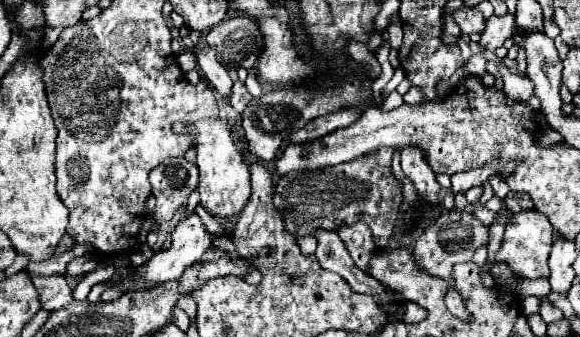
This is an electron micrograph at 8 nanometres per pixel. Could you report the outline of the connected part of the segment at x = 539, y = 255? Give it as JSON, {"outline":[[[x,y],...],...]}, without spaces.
{"outline":[[[536,209],[514,213],[512,219],[508,221],[508,225],[506,225],[506,233],[504,233],[504,239],[502,239],[502,245],[500,245],[498,253],[484,263],[484,269],[490,273],[490,267],[494,263],[504,263],[504,265],[508,265],[508,269],[514,271],[516,277],[522,277],[522,279],[550,277],[548,251],[552,247],[552,241],[554,241],[552,225],[550,225],[546,215],[542,215]]]}

